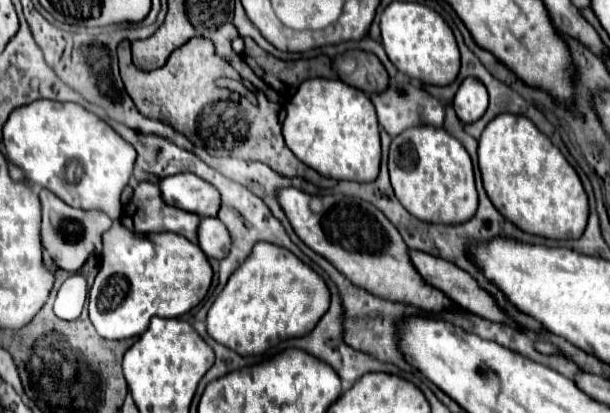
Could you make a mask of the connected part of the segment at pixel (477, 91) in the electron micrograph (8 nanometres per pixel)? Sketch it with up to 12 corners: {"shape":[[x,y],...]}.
{"shape":[[465,78],[453,98],[461,122],[477,122],[487,110],[487,88]]}

